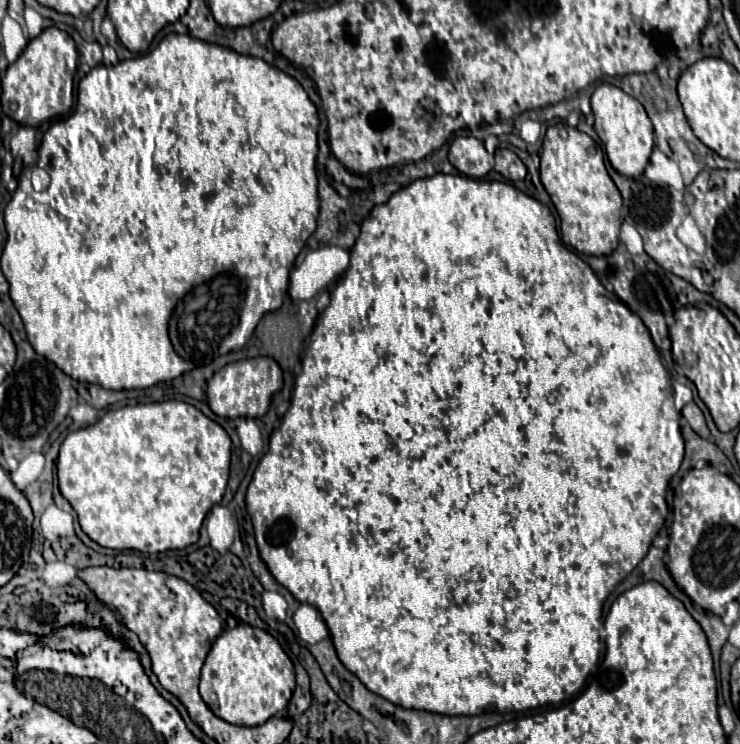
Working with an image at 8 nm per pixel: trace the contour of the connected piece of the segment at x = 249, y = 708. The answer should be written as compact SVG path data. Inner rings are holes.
M240 624L222 632L208 652L202 670L212 670L210 688L200 684L202 700L222 720L236 726L260 726L282 712L296 688L294 666L280 644L264 630Z

